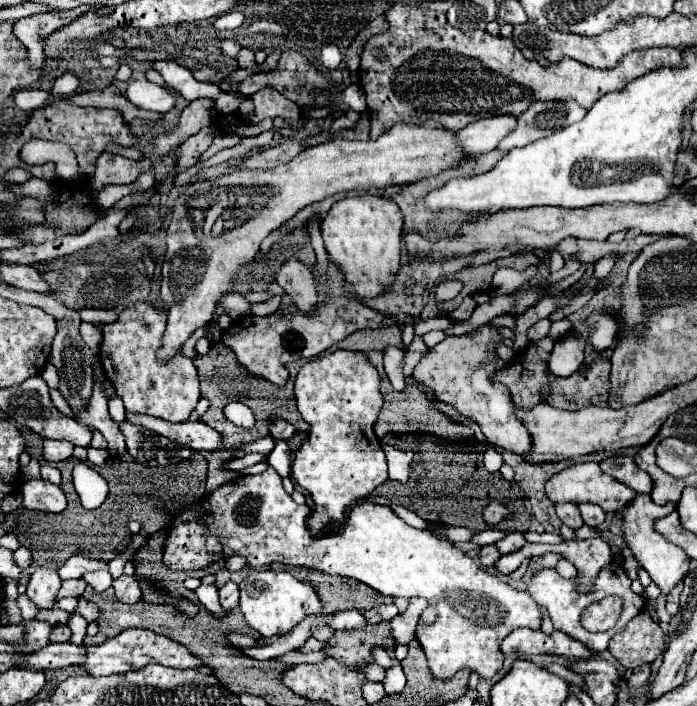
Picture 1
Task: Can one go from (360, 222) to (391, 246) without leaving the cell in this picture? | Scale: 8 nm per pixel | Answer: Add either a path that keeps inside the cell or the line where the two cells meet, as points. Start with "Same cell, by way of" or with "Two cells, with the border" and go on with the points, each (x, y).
Same cell, by way of (361, 230)

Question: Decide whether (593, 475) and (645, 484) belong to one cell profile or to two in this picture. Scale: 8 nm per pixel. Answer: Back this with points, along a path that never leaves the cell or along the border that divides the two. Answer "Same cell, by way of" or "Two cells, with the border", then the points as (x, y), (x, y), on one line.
Two cells, with the border (599, 464), (605, 474), (609, 474), (615, 480), (622, 482), (638, 495)

